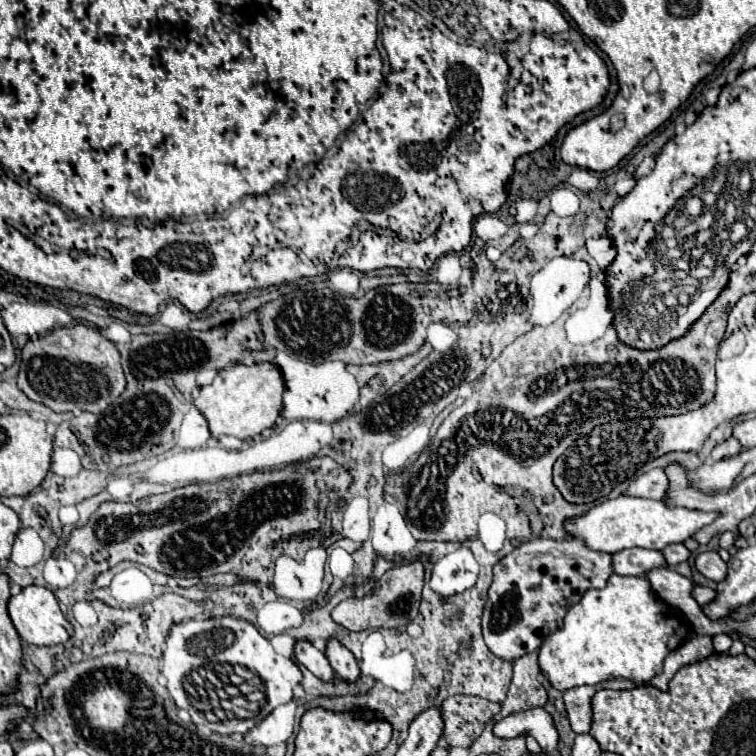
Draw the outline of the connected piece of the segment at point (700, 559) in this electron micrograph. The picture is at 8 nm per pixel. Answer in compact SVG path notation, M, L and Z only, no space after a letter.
M702 552L702 554L698 554L696 556L696 560L694 560L694 568L702 574L702 576L706 576L706 578L710 578L710 580L714 580L714 582L722 582L724 578L726 578L726 562L718 556L718 552Z

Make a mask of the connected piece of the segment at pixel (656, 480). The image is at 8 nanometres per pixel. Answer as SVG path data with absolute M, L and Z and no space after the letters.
M654 468L644 474L636 474L628 484L628 488L624 490L624 496L662 500L666 494L666 488L668 488L668 478L660 468Z

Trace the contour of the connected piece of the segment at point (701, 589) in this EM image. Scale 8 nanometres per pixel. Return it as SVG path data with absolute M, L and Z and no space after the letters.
M698 586L692 590L692 596L696 596L696 602L698 604L708 604L714 600L714 590L708 588L708 586Z

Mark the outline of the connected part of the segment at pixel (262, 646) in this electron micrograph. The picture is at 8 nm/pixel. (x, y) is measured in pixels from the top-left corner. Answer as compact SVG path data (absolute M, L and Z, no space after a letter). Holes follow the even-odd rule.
M232 616L208 618L208 620L186 620L186 622L172 624L166 646L164 646L162 676L166 680L166 688L174 698L176 706L184 708L184 702L186 702L192 722L196 726L208 726L218 734L248 732L274 708L290 702L294 686L302 682L302 672L292 658L284 658L276 654L268 638L264 638L252 622L242 618L232 618ZM220 692L228 692L230 696L228 702L220 696Z

